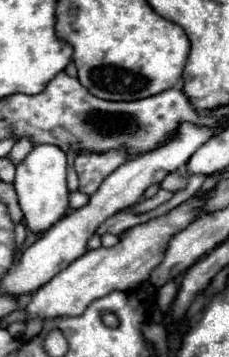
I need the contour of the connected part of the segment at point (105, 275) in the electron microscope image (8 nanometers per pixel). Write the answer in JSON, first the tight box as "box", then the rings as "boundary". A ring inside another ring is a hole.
{"box":[26,197,202,319],"boundary":[[[192,197],[190,201],[182,203],[180,207],[172,209],[164,217],[156,217],[144,225],[136,225],[126,231],[126,237],[106,249],[98,247],[92,251],[86,251],[82,257],[78,257],[74,263],[70,263],[66,269],[62,269],[52,281],[48,281],[44,287],[40,287],[30,303],[26,305],[28,319],[40,317],[40,319],[60,319],[60,317],[78,317],[86,311],[90,303],[94,303],[100,297],[106,297],[112,291],[134,291],[144,283],[150,275],[150,271],[162,261],[164,249],[170,241],[170,237],[184,227],[188,227],[198,217],[202,197]]]}

